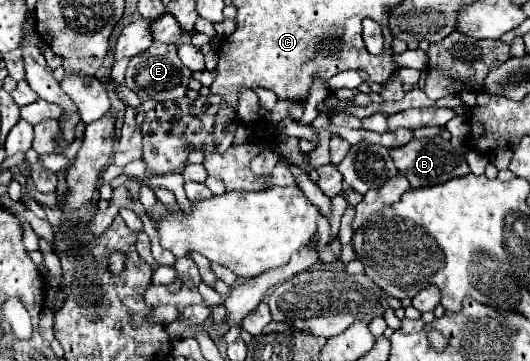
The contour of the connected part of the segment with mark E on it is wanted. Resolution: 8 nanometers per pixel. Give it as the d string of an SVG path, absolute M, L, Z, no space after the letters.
M157 41L151 43L147 53L139 53L139 57L133 57L129 63L129 69L125 73L127 87L135 91L143 101L155 99L155 101L167 101L167 99L179 99L185 95L187 81L191 79L191 71L179 61L177 47L175 45L159 45Z

